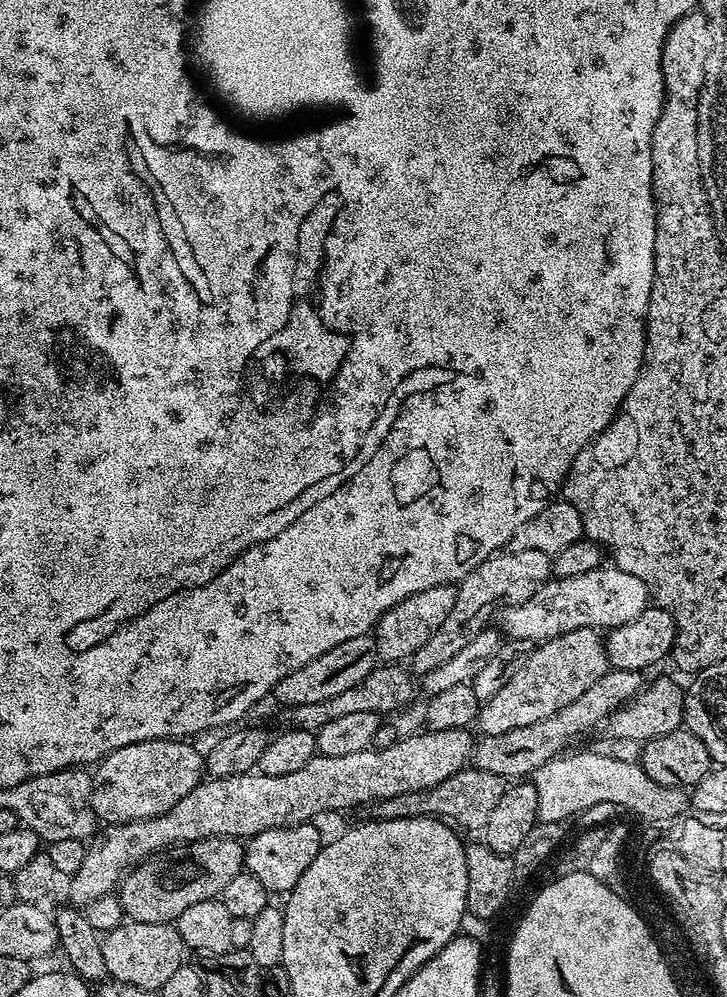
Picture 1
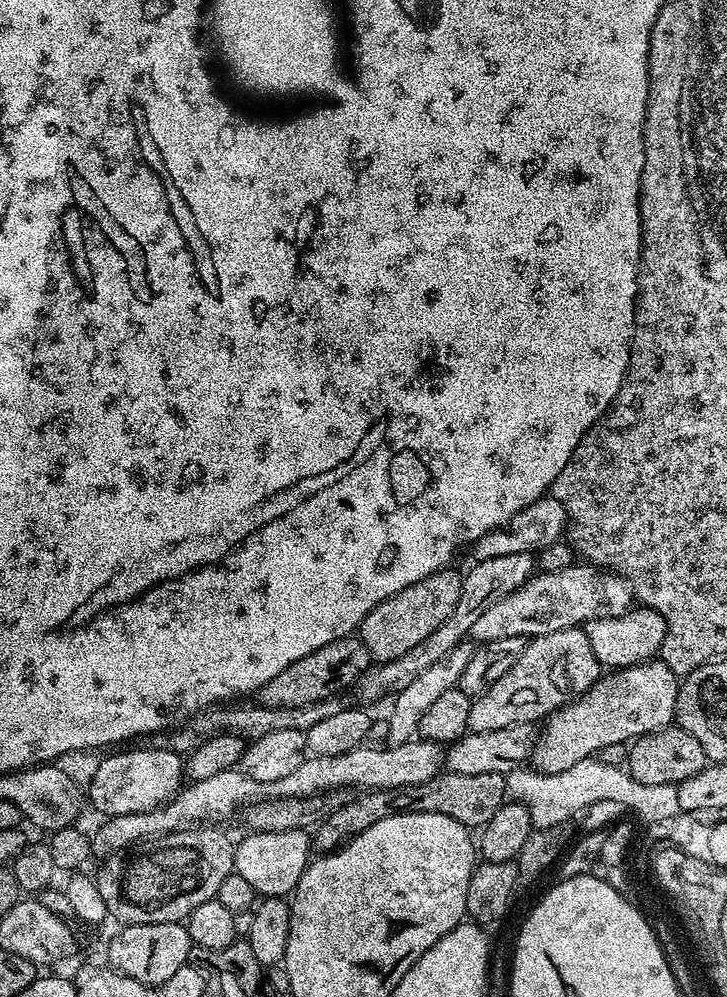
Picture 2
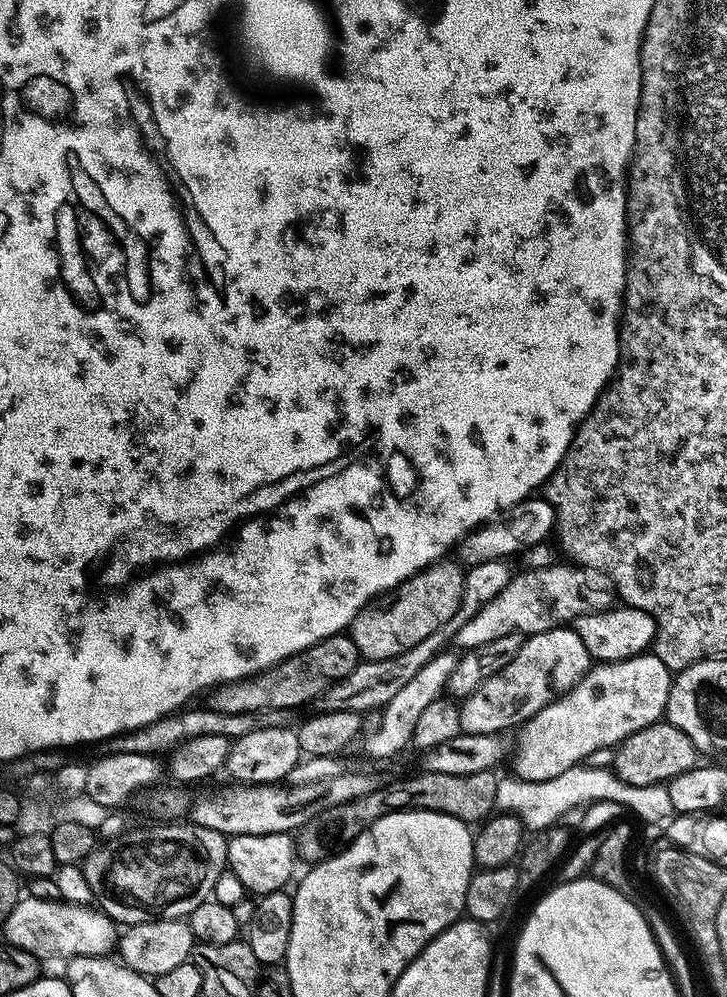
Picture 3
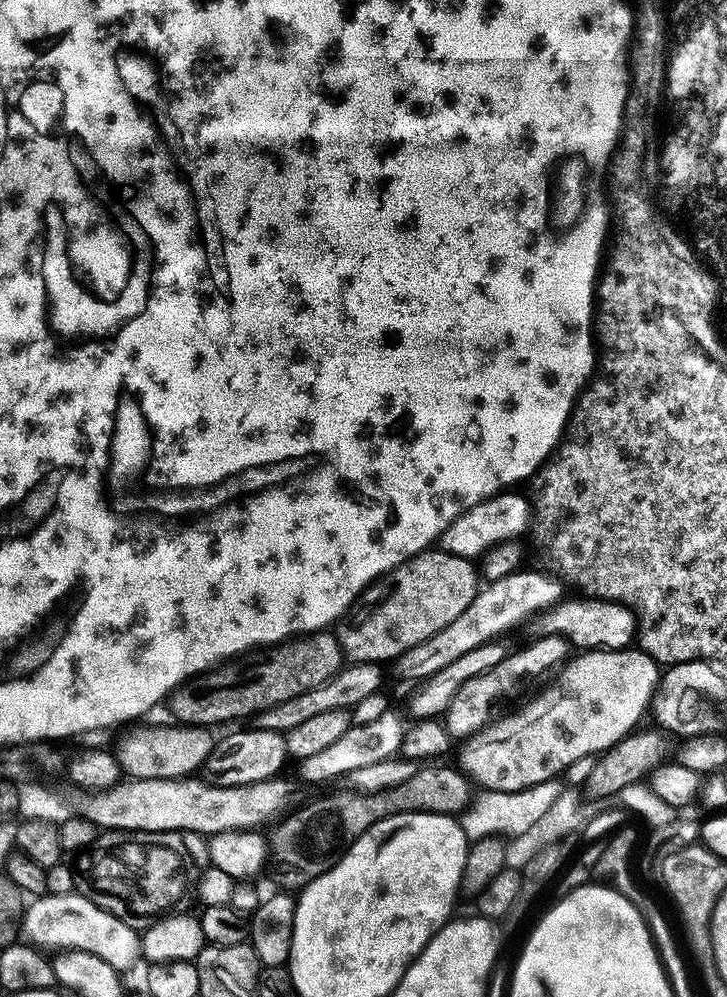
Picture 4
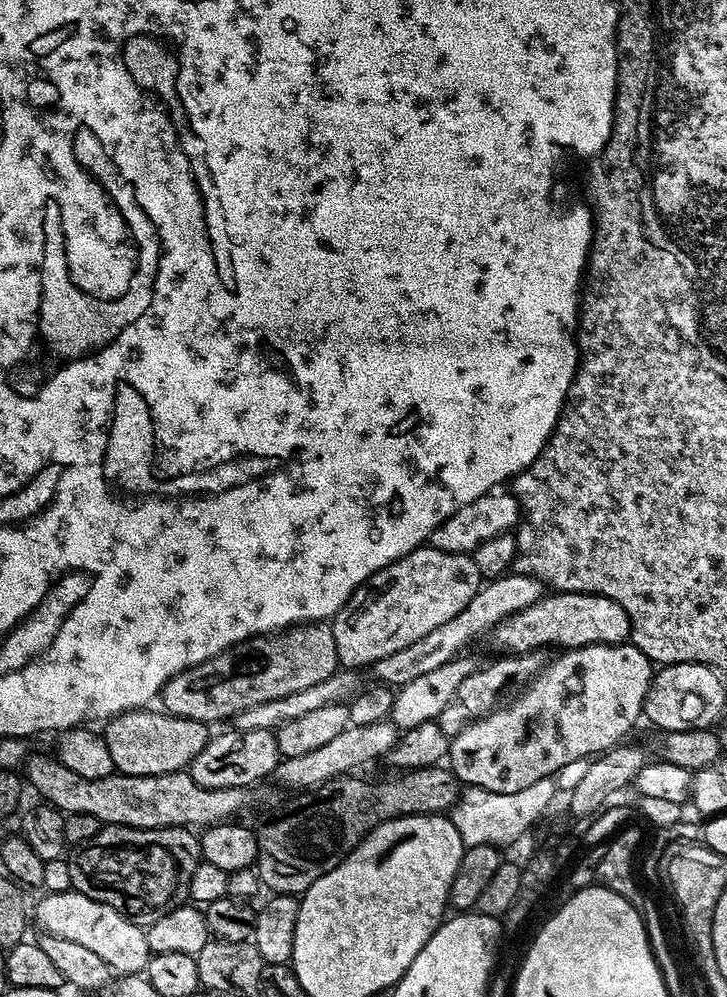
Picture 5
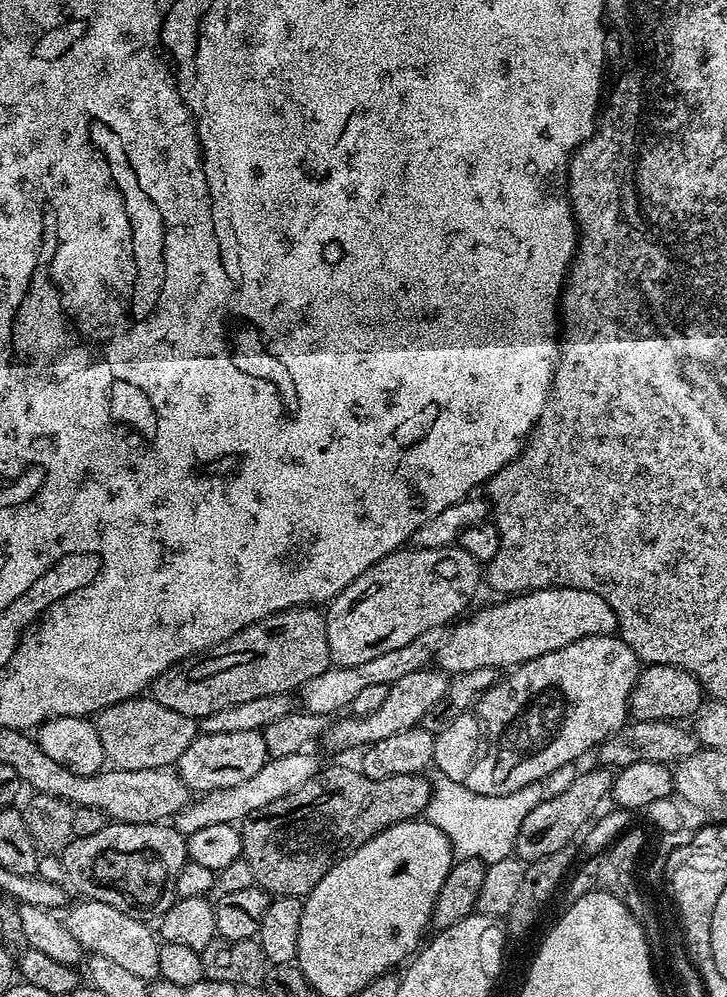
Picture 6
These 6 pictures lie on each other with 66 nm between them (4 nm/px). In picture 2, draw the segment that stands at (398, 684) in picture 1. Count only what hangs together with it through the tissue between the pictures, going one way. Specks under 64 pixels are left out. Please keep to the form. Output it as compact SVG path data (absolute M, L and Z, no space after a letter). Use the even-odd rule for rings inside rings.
M328 697L318 702L310 702L305 706L296 707L266 707L261 704L254 706L244 706L242 708L232 708L220 714L216 710L209 713L210 718L198 718L183 726L178 726L170 731L159 733L154 740L155 747L170 749L172 752L186 754L191 751L194 740L210 738L220 731L234 735L243 740L253 740L264 737L274 730L298 730L307 732L317 722L322 722L325 718L333 717L341 712L343 703L337 697Z

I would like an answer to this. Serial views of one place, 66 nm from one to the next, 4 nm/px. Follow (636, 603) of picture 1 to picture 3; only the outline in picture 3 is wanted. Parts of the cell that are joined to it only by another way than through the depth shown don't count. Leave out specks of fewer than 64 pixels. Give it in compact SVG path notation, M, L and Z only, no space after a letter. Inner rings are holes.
M557 562L548 568L520 570L497 596L490 598L490 602L486 602L458 630L454 644L460 650L479 650L486 642L494 642L494 638L502 638L511 632L531 634L568 626L582 614L604 612L613 604L612 579L593 568L581 568L571 562Z

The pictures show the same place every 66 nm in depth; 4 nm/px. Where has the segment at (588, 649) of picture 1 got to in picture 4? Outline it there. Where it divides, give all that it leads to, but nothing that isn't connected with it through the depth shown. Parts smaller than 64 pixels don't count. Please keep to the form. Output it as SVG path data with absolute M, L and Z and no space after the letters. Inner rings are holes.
M540 634L537 640L529 642L525 648L509 651L498 666L490 666L478 678L470 678L470 682L464 682L458 694L450 698L448 711L443 713L443 720L447 726L448 733L452 735L453 741L460 742L475 732L480 732L496 716L496 711L503 704L516 700L535 680L543 678L547 672L555 673L569 659L570 645L562 636L555 634Z

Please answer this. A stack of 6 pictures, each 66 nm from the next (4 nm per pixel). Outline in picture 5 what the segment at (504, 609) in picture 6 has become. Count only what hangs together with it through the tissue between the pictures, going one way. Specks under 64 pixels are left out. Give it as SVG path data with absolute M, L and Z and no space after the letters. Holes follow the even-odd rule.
M553 591L541 595L530 606L510 614L490 629L492 644L500 654L548 650L551 644L557 644L560 650L591 644L623 644L631 635L630 618L626 618L626 610L622 610L622 606L610 598L589 592Z

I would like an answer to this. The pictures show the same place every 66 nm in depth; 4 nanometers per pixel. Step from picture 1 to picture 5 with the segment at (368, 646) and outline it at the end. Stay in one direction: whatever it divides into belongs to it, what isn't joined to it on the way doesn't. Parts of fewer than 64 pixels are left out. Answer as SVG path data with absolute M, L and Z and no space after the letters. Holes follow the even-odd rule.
M313 622L310 624L293 624L292 627L271 634L254 636L220 652L214 658L202 662L185 672L178 673L165 682L158 697L163 711L172 716L181 716L191 720L200 720L209 726L215 725L215 720L231 721L232 717L242 714L242 710L250 710L250 706L258 706L261 702L271 702L273 698L282 698L286 694L294 694L298 690L307 690L330 678L341 667L338 658L338 646L334 646L332 625L328 622Z

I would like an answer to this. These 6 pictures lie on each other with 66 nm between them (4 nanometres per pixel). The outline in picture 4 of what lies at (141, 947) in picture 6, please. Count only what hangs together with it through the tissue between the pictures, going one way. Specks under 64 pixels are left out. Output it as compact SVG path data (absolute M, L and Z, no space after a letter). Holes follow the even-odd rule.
M73 890L60 895L37 896L24 909L22 936L27 943L41 949L67 950L69 952L89 952L114 966L125 970L135 960L141 959L138 932L127 920L118 918L90 898Z

